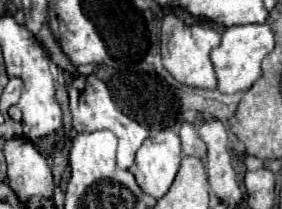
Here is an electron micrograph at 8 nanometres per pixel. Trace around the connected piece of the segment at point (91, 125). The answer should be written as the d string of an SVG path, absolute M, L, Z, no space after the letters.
M66 72L66 90L70 94L70 110L72 110L72 124L76 132L94 132L94 130L102 130L108 128L118 136L118 158L116 164L122 170L128 170L134 164L134 156L138 152L138 148L142 146L142 142L150 136L148 128L140 126L136 120L128 118L124 112L120 112L114 104L114 100L110 98L110 90L108 86L98 80L94 74L86 76L80 72Z

